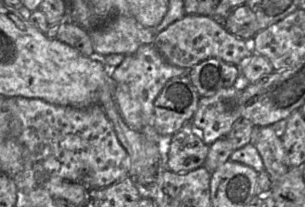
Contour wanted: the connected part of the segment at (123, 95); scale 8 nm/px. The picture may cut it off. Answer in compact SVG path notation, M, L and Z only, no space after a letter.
M153 44L140 46L133 54L125 55L121 64L110 68L109 75L115 83L114 98L125 124L134 131L140 132L146 126L154 125L154 101L166 82L174 76L187 76L188 69L168 64Z

